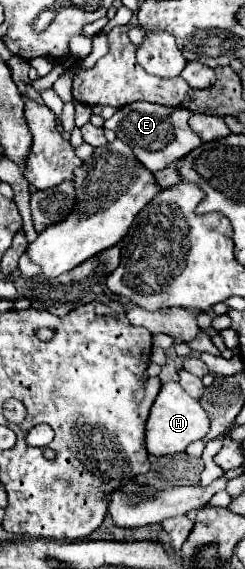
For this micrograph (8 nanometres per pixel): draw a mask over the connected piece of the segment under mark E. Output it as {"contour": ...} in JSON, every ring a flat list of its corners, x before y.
{"contour":[[138,100,134,104,122,106,112,118,108,118,104,122,104,128,112,130,122,142,126,142,134,150,134,156,150,172,156,172,156,170,166,168,170,162,180,160,190,150,194,150,196,146,202,144,198,134,188,124,188,120,192,116,194,116,194,112,188,110,188,108,162,106,162,104,152,104,152,102]]}

